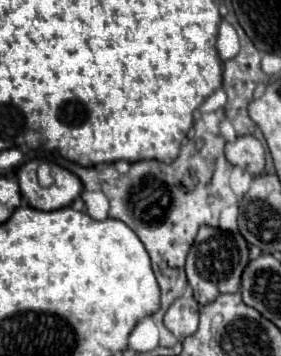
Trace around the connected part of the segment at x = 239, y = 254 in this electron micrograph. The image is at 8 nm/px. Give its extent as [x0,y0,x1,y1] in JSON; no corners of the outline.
[186,226,248,304]

